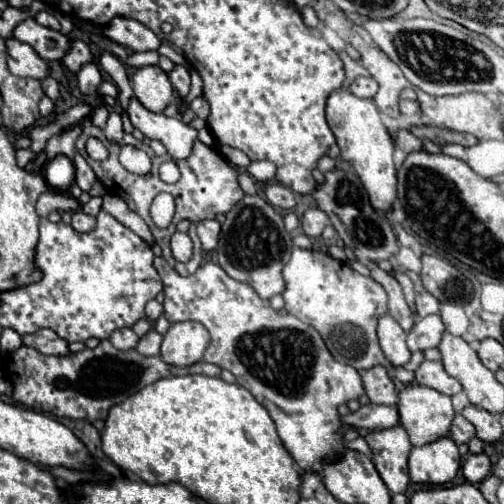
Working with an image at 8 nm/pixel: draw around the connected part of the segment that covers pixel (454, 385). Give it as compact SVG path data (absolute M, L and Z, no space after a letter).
M424 361L416 369L416 383L432 387L444 395L456 395L462 391L462 385L444 371L442 361Z

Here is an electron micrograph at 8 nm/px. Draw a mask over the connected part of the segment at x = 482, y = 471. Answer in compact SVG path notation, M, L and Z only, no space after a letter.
M468 455L468 459L462 465L462 473L470 483L480 483L492 469L492 463L488 455Z

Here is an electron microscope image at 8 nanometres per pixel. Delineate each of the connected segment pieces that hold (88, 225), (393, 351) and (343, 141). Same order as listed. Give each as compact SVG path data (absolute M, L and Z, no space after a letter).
M76 211L76 213L72 213L72 227L76 231L92 231L96 227L96 219L82 211Z
M384 315L378 321L378 339L380 347L392 367L404 367L412 353L406 347L406 333L404 329L392 319L392 315Z
M334 91L326 99L326 121L336 137L342 159L350 159L372 205L378 211L388 211L396 199L396 169L392 161L394 141L380 119L380 111L372 99L360 99L350 91Z

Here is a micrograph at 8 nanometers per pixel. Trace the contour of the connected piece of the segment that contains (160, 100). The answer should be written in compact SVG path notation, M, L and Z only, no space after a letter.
M158 65L140 67L131 76L131 83L134 87L136 99L146 109L162 113L170 105L174 89L172 89L172 83L170 83L168 75Z

